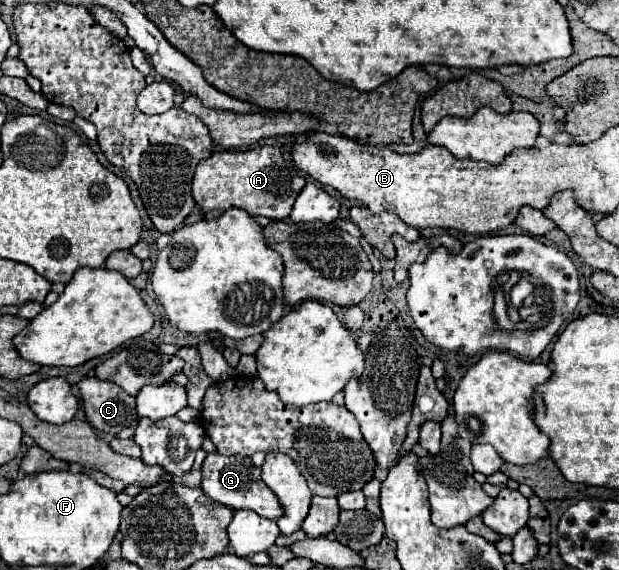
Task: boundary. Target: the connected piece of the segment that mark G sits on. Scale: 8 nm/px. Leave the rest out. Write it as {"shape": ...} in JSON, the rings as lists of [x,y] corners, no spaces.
{"shape":[[[216,451],[208,453],[202,463],[202,489],[212,501],[222,503],[230,509],[248,509],[272,521],[284,515],[284,509],[280,509],[280,501],[276,501],[276,495],[264,485],[260,477],[260,467],[256,467],[250,457],[224,457]]]}

